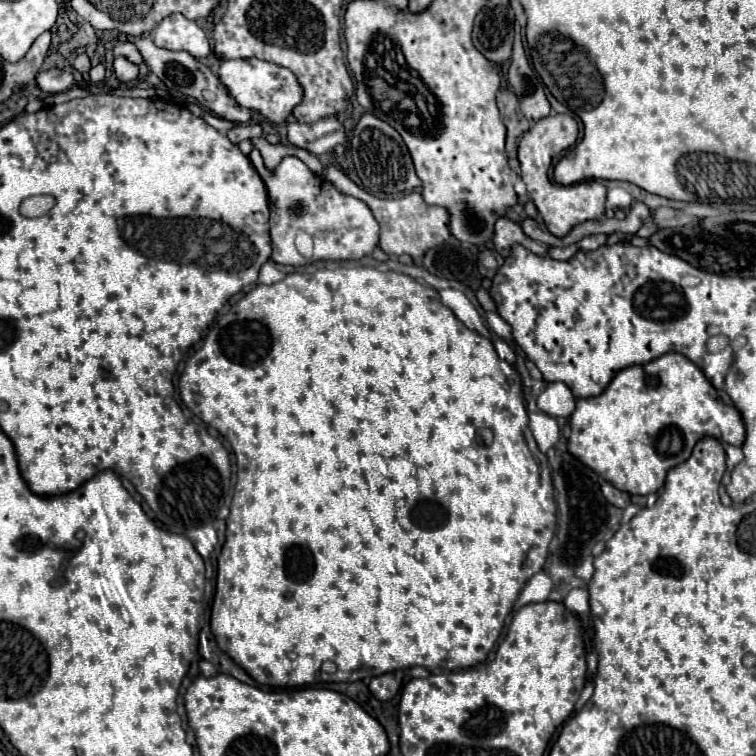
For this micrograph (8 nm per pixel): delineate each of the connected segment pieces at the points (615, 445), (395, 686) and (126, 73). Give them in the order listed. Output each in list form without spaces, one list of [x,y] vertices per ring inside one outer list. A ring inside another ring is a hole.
[[[668,352],[648,364],[642,366],[630,366],[620,370],[610,386],[594,398],[578,398],[576,408],[570,414],[570,428],[572,436],[568,440],[568,452],[582,460],[588,468],[592,468],[598,476],[608,480],[614,488],[630,492],[630,494],[652,494],[658,492],[658,488],[664,484],[666,472],[680,462],[684,462],[694,444],[704,438],[716,438],[726,442],[726,464],[728,472],[744,460],[744,454],[740,448],[746,436],[744,422],[734,406],[726,406],[714,398],[714,388],[702,374],[698,366],[694,366],[684,354]]]
[[[390,672],[390,674],[382,674],[370,680],[370,692],[378,698],[378,700],[390,700],[398,694],[398,690],[402,688],[402,672]]]
[[[116,58],[114,70],[116,70],[116,76],[120,82],[130,82],[138,76],[138,68],[132,62],[128,62],[126,58]]]

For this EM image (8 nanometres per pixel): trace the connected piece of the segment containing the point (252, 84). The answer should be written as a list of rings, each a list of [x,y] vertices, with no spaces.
[[[258,58],[226,60],[218,68],[218,78],[226,86],[226,90],[230,90],[230,96],[240,106],[260,112],[274,124],[284,124],[286,118],[292,114],[292,108],[302,102],[302,88],[296,82],[294,74],[288,68],[258,60]]]

